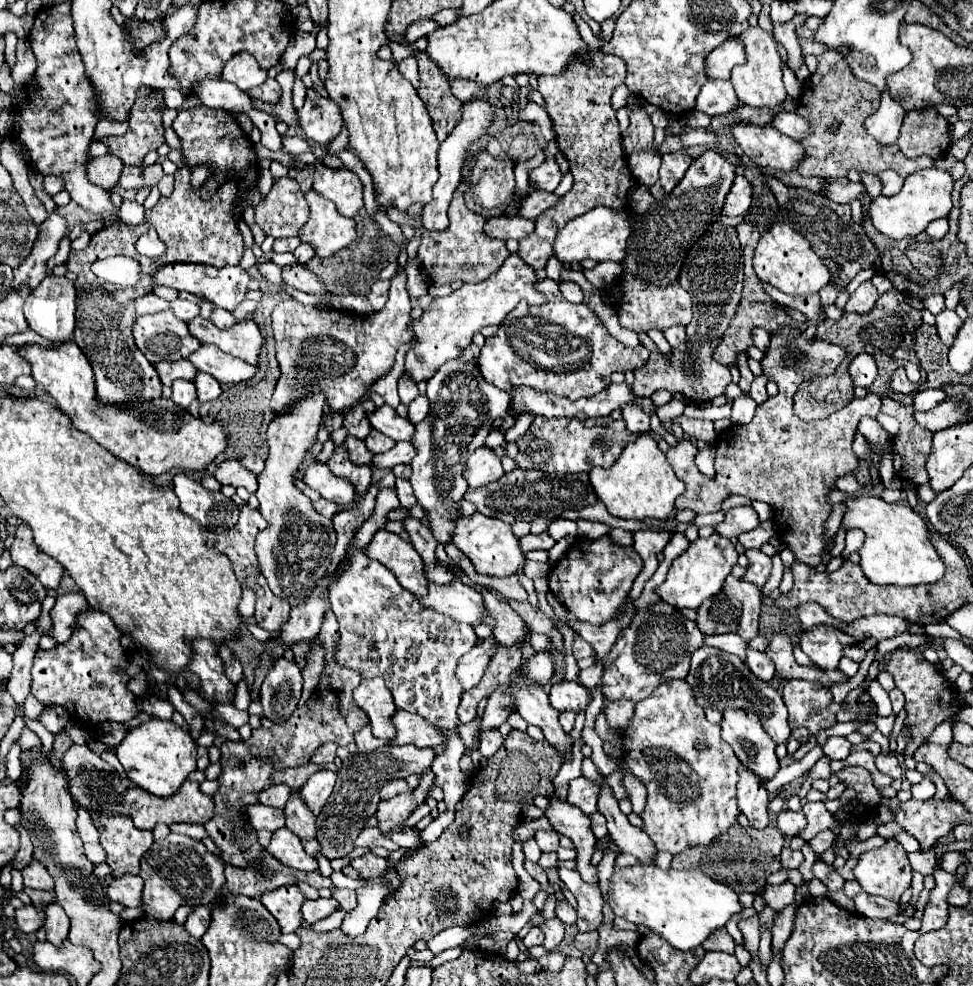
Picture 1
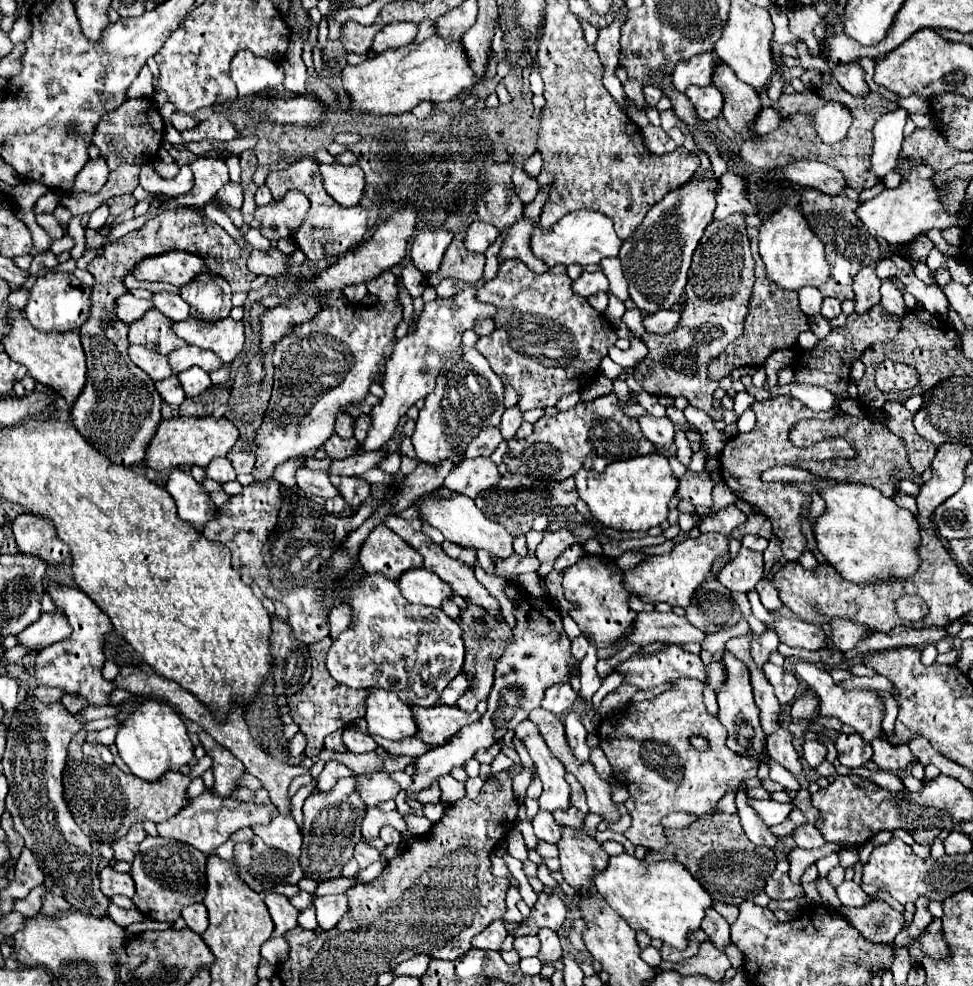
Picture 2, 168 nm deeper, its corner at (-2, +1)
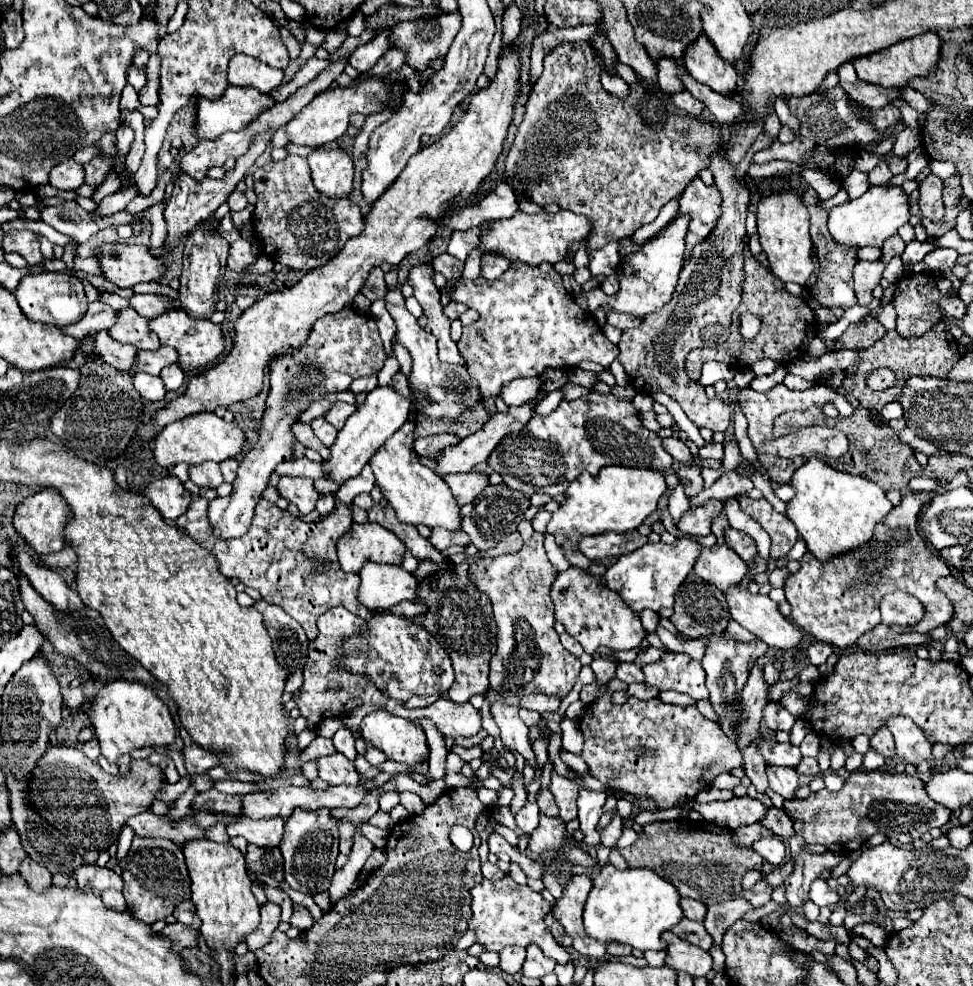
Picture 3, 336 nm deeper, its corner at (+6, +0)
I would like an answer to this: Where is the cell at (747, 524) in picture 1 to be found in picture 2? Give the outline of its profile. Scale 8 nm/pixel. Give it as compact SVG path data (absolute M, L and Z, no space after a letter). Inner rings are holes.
M726 506L718 510L714 516L708 516L698 528L700 532L720 532L730 536L730 532L744 522L746 522L746 516L736 506Z

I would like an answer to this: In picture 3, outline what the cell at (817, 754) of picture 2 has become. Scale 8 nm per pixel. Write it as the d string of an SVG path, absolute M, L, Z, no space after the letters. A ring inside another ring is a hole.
M760 741L760 753L766 761L766 765L778 765L778 767L792 767L798 765L802 759L802 753L798 747L790 743L778 743L778 741Z

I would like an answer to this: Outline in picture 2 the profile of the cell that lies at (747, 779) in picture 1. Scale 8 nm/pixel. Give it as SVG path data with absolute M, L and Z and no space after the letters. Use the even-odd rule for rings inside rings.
M742 786L736 792L736 806L738 806L738 816L742 820L742 828L746 832L746 836L756 844L756 846L768 846L774 848L778 838L772 836L772 832L768 832L768 826L764 824L764 820L760 820L760 816L756 816L756 810L748 804L750 796L748 796L748 788Z

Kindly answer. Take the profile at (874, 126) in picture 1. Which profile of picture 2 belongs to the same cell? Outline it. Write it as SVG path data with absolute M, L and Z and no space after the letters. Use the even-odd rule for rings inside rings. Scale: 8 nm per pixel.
M896 108L892 112L886 112L876 120L874 124L874 152L872 152L872 170L882 180L890 170L894 170L900 146L904 142L904 124L908 120L908 114L904 108Z

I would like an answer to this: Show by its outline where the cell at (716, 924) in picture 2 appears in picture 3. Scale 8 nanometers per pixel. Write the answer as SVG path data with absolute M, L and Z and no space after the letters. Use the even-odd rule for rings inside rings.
M682 897L680 899L680 907L684 909L684 915L692 921L704 921L704 915L706 915L706 905L696 901L696 899L688 899L688 897Z

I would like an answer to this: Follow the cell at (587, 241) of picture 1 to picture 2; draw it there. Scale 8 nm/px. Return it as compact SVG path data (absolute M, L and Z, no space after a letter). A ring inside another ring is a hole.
M549 185L542 186L541 191L537 194L536 198L526 204L524 214L534 222L534 232L532 232L532 252L536 258L544 260L548 266L570 266L570 264L598 264L602 258L616 258L622 238L614 232L612 220L608 220L608 216L592 212L592 210L578 210L572 212L568 216L564 216L558 224L552 226L552 230L542 230L539 224L540 208L543 207L545 201L543 197L549 196Z

